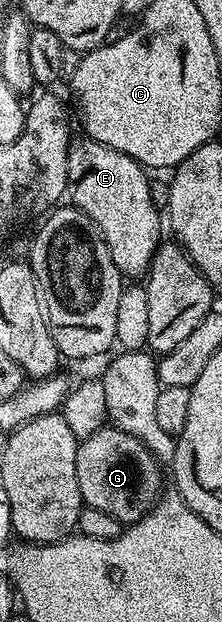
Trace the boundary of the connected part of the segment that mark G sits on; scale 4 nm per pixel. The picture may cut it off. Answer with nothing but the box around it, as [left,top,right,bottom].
[76,426,164,526]

